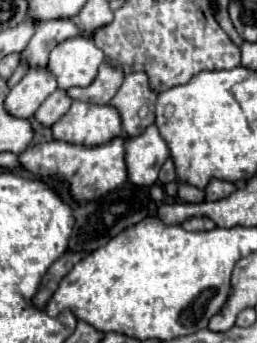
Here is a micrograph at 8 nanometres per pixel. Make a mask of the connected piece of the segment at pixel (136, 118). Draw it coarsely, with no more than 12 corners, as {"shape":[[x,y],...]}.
{"shape":[[146,73],[126,75],[110,101],[130,137],[154,123]]}

